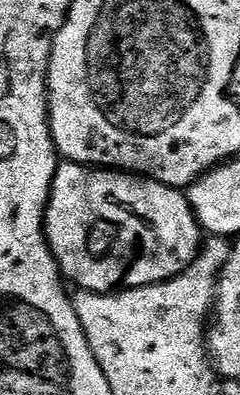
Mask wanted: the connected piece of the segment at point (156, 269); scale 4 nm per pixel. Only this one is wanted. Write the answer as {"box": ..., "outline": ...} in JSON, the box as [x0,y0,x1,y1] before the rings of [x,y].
{"box":[46,161,204,293],"outline":[[[69,161],[59,162],[58,172],[54,175],[54,184],[50,186],[50,199],[46,202],[46,240],[52,249],[54,259],[58,262],[58,270],[63,280],[75,283],[75,288],[83,291],[96,291],[99,293],[114,293],[119,289],[132,287],[147,287],[153,283],[162,283],[165,279],[175,279],[201,251],[204,242],[204,232],[190,207],[190,200],[179,188],[169,187],[157,183],[155,179],[147,179],[141,175],[119,171],[117,169],[99,169],[81,163]]]}

